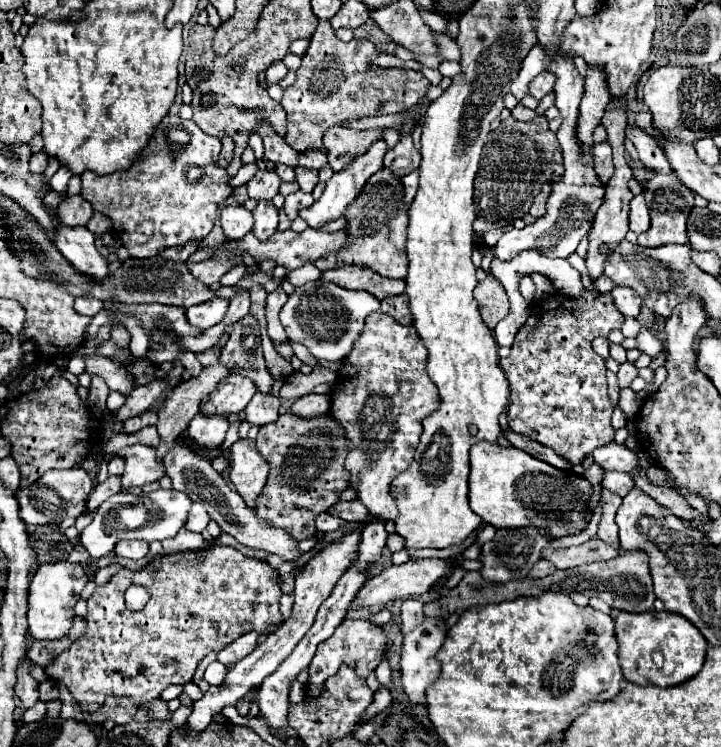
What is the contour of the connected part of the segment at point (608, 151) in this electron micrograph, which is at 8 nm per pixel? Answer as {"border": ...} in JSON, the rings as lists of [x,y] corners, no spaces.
{"border":[[[608,140],[594,144],[594,168],[596,168],[596,174],[602,178],[602,182],[608,182],[610,176],[614,174],[612,146]]]}

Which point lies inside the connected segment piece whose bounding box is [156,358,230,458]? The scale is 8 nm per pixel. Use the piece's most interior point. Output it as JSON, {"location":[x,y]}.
{"location":[181,405]}

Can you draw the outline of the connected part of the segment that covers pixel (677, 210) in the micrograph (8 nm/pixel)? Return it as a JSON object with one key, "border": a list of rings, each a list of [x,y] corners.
{"border":[[[682,184],[668,186],[668,188],[674,188],[672,194],[664,194],[660,190],[646,190],[648,192],[646,204],[650,206],[652,224],[644,234],[638,236],[640,246],[658,248],[658,246],[664,246],[664,244],[686,244],[688,242],[688,238],[686,238],[686,214],[692,208],[692,192]]]}

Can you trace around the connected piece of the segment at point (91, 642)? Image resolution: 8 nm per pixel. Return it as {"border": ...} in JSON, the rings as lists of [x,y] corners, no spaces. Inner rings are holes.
{"border":[[[212,546],[212,548],[204,548],[204,550],[194,550],[194,552],[178,552],[178,554],[166,554],[162,558],[156,558],[152,560],[146,568],[134,572],[134,570],[120,570],[118,574],[114,574],[110,578],[108,584],[104,586],[98,586],[96,592],[88,598],[88,616],[84,618],[88,622],[88,628],[84,632],[84,636],[80,640],[76,640],[70,648],[66,648],[48,668],[46,668],[46,674],[62,684],[68,686],[68,690],[72,692],[74,700],[88,712],[96,712],[102,708],[102,702],[104,702],[104,696],[106,694],[116,694],[116,696],[132,696],[136,700],[136,704],[146,704],[150,698],[158,698],[160,692],[170,686],[170,684],[186,684],[192,680],[194,672],[196,672],[196,666],[198,662],[212,650],[212,652],[220,652],[224,646],[228,646],[232,640],[236,640],[238,636],[246,634],[246,632],[262,632],[264,628],[272,626],[272,624],[278,624],[282,620],[280,616],[280,596],[282,596],[282,590],[280,590],[280,580],[278,580],[278,572],[274,568],[270,568],[264,560],[256,560],[256,558],[248,558],[244,556],[240,550],[232,548],[232,546]],[[130,584],[140,584],[144,586],[148,592],[150,592],[150,600],[146,604],[146,608],[138,610],[138,612],[130,612],[124,604],[124,592]]]}

